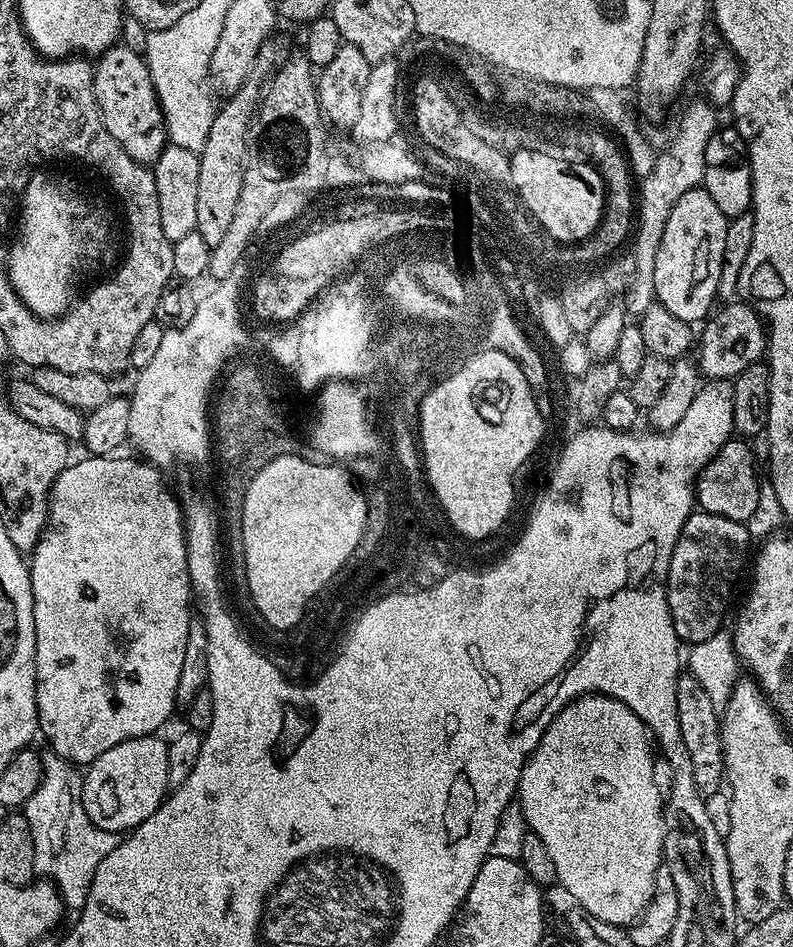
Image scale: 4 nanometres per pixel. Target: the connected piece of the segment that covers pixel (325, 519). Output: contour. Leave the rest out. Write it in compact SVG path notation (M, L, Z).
M300 454L291 456L275 456L269 464L262 466L258 470L256 477L248 483L248 488L244 491L244 507L238 513L240 519L240 536L244 539L244 576L248 579L248 592L252 595L252 604L260 611L260 616L265 620L265 625L273 629L275 624L292 624L296 616L300 616L300 608L304 608L304 600L332 576L332 568L342 566L354 554L358 546L359 539L362 538L364 527L366 526L368 501L359 487L352 485L352 480L348 477L347 467L337 466L332 462L320 462L315 464L312 460L303 460L305 457Z

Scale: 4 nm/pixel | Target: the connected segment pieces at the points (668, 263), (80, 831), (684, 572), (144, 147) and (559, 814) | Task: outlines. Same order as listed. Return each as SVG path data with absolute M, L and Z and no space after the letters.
M703 186L686 190L686 194L674 202L670 218L666 218L658 258L654 258L654 290L658 303L666 306L670 314L682 318L682 322L699 325L717 303L716 291L729 221Z
M55 754L45 755L43 762L42 782L22 809L34 842L34 866L43 879L56 885L65 909L79 910L88 897L90 882L94 882L94 870L98 870L110 850L119 846L121 837L90 822L80 797L82 772L79 767Z
M694 510L690 514L690 518L686 518L686 526L682 526L682 534L678 534L678 542L674 546L674 554L670 558L670 566L668 567L668 605L670 606L670 614L674 622L674 630L676 637L685 645L693 646L700 642L704 642L711 635L721 631L725 627L724 615L728 612L728 603L732 600L732 591L736 588L736 583L740 580L740 575L745 575L746 569L750 564L750 552L748 556L748 547L752 544L752 536L748 533L749 525L747 523L731 520L730 518L722 518L722 514L710 514L703 510Z
M113 46L95 61L92 73L94 98L102 114L102 122L110 134L139 164L155 165L162 150L169 143L168 126L156 97L154 82L150 78L148 62L143 55L123 47Z
M579 696L568 701L552 719L520 775L520 809L528 830L542 838L546 854L554 862L559 887L564 887L579 907L590 910L602 922L635 924L654 894L654 878L664 854L665 797L654 786L651 743L649 729L630 706L613 696Z

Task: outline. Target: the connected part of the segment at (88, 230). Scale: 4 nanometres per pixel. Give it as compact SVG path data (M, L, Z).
M36 170L33 171L32 177L28 179L28 185L24 187L24 195L20 197L18 204L18 224L20 220L20 229L16 232L16 241L11 241L8 250L8 280L14 286L14 290L19 294L20 301L29 308L29 310L39 316L41 320L54 320L64 315L74 303L74 295L72 296L72 287L76 284L76 271L84 264L84 259L91 252L96 252L108 240L108 228L100 221L100 216L94 209L88 205L88 200L67 180L64 176L55 176L54 173L48 172L52 170Z

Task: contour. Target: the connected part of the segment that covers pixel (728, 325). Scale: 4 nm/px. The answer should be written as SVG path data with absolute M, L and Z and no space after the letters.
M728 302L720 307L717 307L707 317L706 323L703 325L704 333L701 336L699 333L698 363L701 373L709 381L731 382L738 374L742 374L742 370L746 370L746 366L761 363L765 359L768 333L764 321L752 308L752 305L743 302Z

